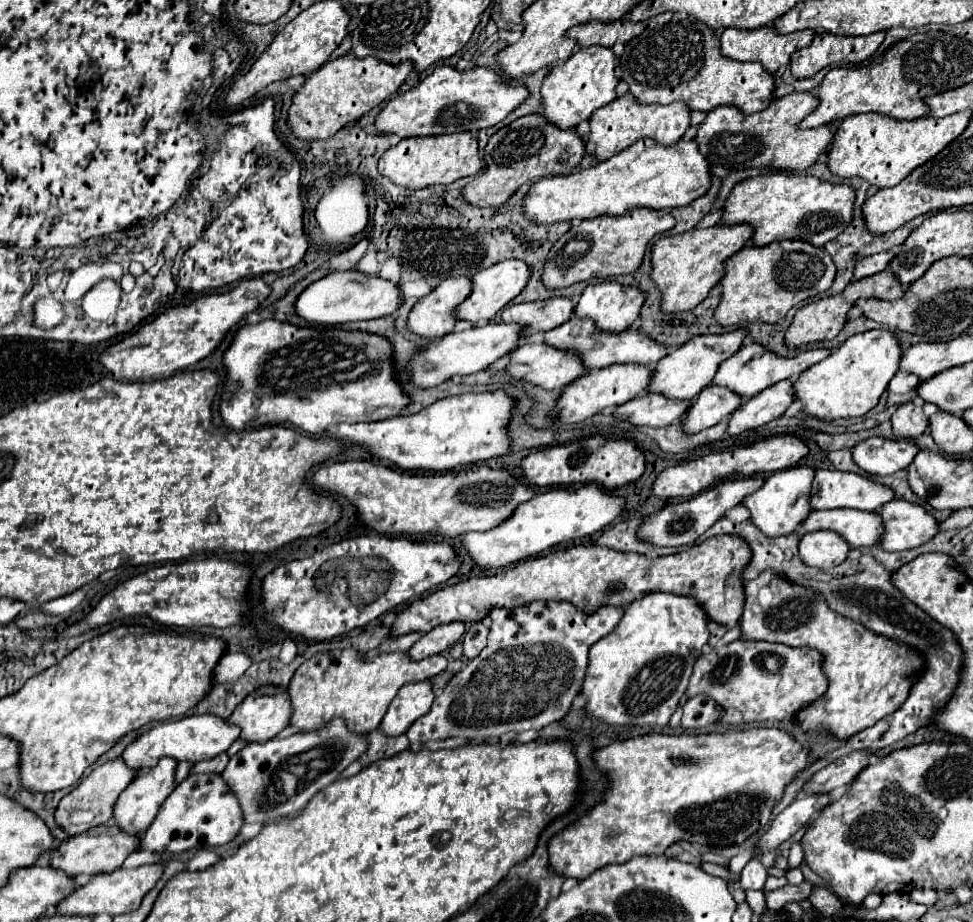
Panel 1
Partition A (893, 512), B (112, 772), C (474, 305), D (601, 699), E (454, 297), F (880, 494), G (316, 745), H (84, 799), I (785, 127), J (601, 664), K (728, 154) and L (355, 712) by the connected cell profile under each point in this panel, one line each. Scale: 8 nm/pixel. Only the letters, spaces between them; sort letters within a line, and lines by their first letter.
A
B H
C
D J
E
F
G
I K
L

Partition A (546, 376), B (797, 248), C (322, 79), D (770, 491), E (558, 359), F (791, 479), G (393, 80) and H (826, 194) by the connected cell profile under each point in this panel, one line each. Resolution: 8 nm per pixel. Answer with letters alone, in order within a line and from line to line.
A E
B
C G
D F
H

